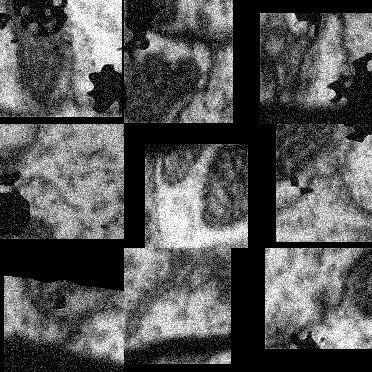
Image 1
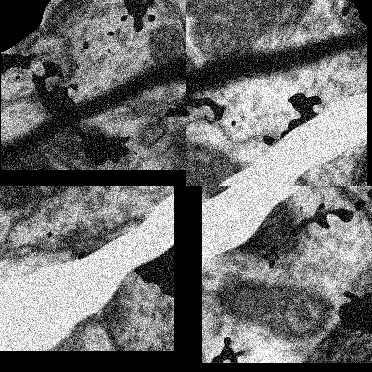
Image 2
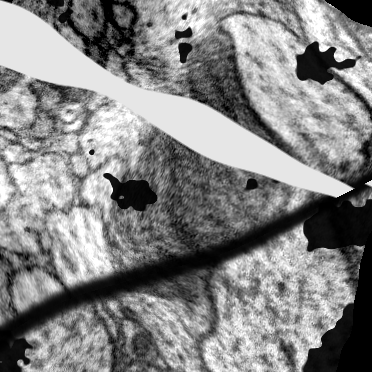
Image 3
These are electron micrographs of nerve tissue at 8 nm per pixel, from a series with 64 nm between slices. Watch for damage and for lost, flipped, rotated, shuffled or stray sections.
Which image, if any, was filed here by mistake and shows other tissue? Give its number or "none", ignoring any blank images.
3

